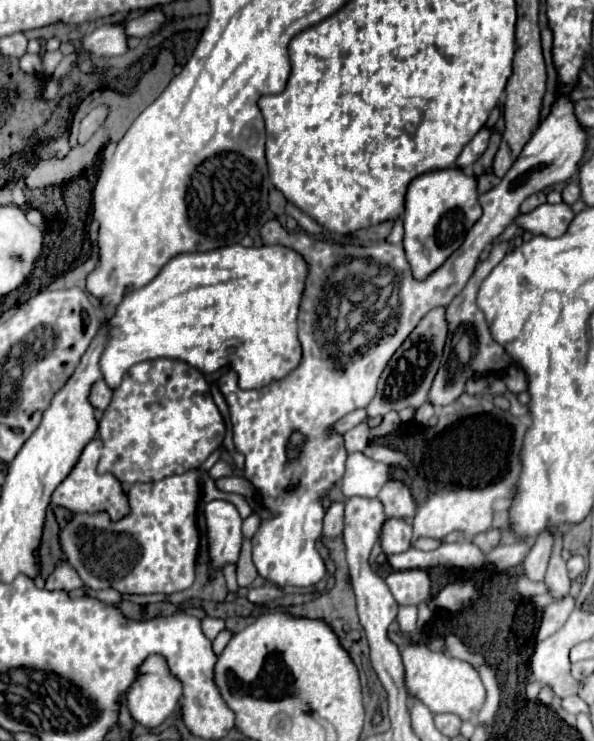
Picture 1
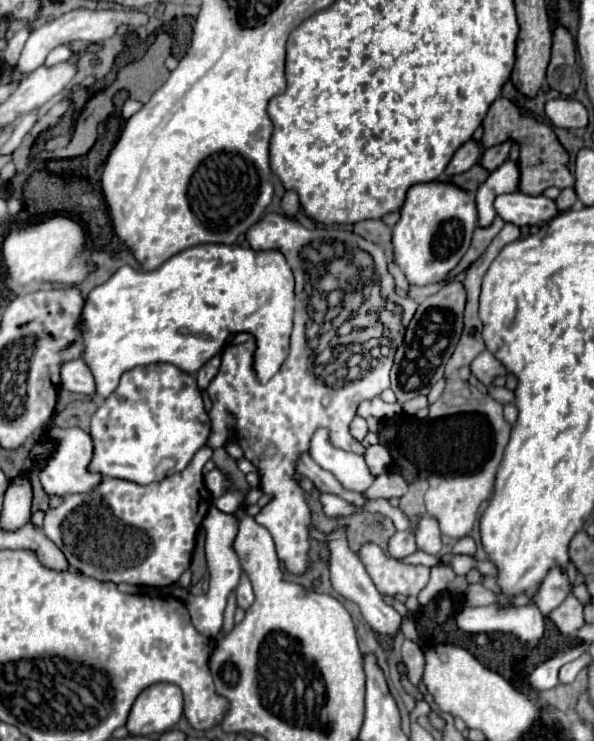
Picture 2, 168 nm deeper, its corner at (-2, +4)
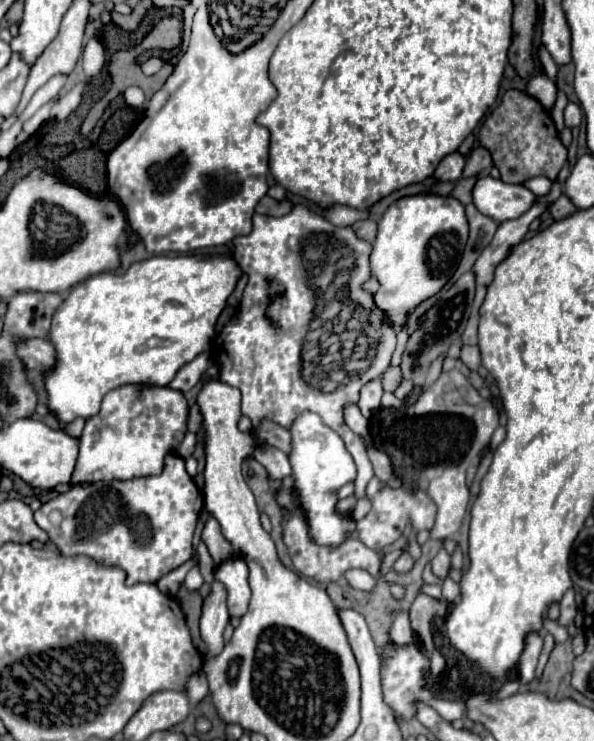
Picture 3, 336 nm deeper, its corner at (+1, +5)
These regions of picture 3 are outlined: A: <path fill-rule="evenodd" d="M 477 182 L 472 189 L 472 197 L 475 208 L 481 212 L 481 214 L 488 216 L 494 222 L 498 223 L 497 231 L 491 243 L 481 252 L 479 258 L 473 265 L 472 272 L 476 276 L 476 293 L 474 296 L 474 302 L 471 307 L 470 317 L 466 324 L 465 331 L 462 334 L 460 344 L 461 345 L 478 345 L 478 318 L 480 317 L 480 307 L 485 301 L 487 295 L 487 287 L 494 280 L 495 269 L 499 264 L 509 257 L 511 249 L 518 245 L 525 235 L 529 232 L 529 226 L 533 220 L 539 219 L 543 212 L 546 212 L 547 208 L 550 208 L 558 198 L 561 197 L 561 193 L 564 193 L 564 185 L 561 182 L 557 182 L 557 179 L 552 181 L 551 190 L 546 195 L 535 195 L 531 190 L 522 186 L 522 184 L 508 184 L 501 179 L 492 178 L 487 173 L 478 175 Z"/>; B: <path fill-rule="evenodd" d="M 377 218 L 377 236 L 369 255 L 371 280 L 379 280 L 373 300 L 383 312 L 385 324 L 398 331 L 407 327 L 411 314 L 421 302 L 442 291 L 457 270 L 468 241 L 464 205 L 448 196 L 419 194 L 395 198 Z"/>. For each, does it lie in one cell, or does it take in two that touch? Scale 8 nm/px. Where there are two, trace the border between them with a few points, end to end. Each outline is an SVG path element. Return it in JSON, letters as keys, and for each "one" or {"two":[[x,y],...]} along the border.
{"A":{"two":[[537,196],[523,213],[498,223]]},"B":"one"}

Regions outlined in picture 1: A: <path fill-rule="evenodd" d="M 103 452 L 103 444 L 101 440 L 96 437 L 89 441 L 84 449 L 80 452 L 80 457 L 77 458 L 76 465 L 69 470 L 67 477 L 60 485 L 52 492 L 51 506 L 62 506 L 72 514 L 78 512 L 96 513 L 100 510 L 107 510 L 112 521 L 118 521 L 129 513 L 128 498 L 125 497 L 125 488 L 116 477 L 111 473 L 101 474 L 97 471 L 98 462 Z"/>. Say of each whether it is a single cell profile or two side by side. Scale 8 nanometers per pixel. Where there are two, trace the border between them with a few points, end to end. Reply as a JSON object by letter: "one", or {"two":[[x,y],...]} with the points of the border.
{"A":"one"}

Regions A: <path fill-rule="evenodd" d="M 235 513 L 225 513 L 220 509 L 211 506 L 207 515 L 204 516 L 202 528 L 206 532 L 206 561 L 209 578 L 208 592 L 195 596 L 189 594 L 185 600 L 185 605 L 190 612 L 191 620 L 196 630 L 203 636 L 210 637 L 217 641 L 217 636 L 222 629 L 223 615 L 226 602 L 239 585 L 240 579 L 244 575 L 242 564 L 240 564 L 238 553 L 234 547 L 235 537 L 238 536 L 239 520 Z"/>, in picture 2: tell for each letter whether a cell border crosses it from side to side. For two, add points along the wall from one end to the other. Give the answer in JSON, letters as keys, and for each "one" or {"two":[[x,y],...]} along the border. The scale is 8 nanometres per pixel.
{"A":"one"}

